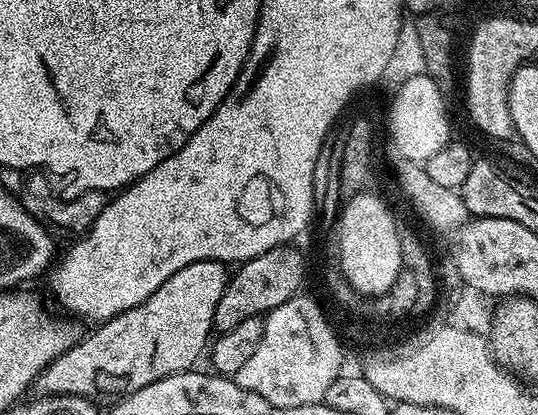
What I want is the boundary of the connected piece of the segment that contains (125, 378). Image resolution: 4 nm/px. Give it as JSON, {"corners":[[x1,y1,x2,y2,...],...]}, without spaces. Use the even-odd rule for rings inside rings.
{"corners":[[199,261,198,263,190,263,186,267,182,267,182,271,174,271,174,275,170,275,170,279,166,279,166,283,162,283,162,287,158,287,158,291,154,291,154,295,150,295,150,299,146,299,142,303,138,303,138,307,130,307,130,311,114,315,108,321,99,322,95,326,93,333,85,332,77,341,74,347,70,347,62,355,58,355,58,359,54,359,54,363,50,363,36,377,34,389,37,394,53,397,54,395,78,395,79,397,87,397,89,399,99,398,99,393,105,393,111,399,119,399,128,396,129,393,138,391,142,387,150,387,150,383,158,383,158,379,166,379,170,375,178,375,179,373,187,373,193,368,192,365,200,356,205,356,206,350,210,345,210,338,213,336,212,320,214,319,214,311,218,311,218,299,222,299,222,291,226,291,228,286,228,278,230,276,225,262,223,261]]}

